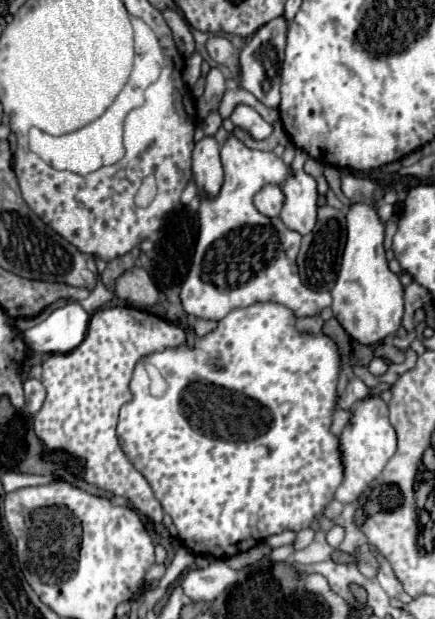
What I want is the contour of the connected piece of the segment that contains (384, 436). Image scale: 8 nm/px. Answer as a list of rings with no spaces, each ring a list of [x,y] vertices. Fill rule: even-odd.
[[[367,398],[355,404],[353,418],[349,426],[341,434],[341,448],[343,448],[343,464],[345,464],[345,480],[337,488],[335,498],[343,504],[355,502],[369,484],[383,472],[389,458],[395,454],[397,448],[397,436],[393,426],[389,424],[387,404],[381,398]]]

